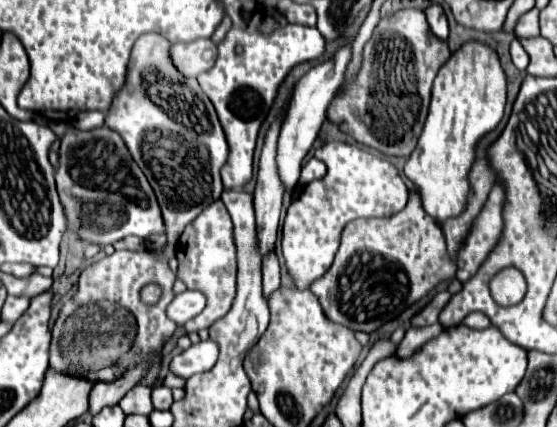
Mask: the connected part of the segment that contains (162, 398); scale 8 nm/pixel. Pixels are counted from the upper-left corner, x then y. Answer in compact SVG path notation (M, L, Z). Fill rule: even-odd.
M161 384L153 388L151 400L153 400L153 408L155 408L155 410L169 410L169 408L171 408L171 404L173 404L171 390L169 390L169 388L165 388L165 386L161 386Z

